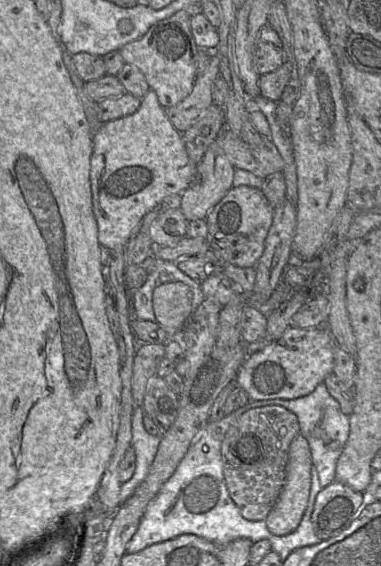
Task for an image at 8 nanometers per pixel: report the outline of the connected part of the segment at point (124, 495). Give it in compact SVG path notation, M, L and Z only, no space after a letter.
M142 405L135 406L132 418L131 446L136 454L136 468L133 476L121 486L119 495L120 505L133 495L137 487L147 476L161 442L162 436L153 436L147 433L143 424L143 415Z

